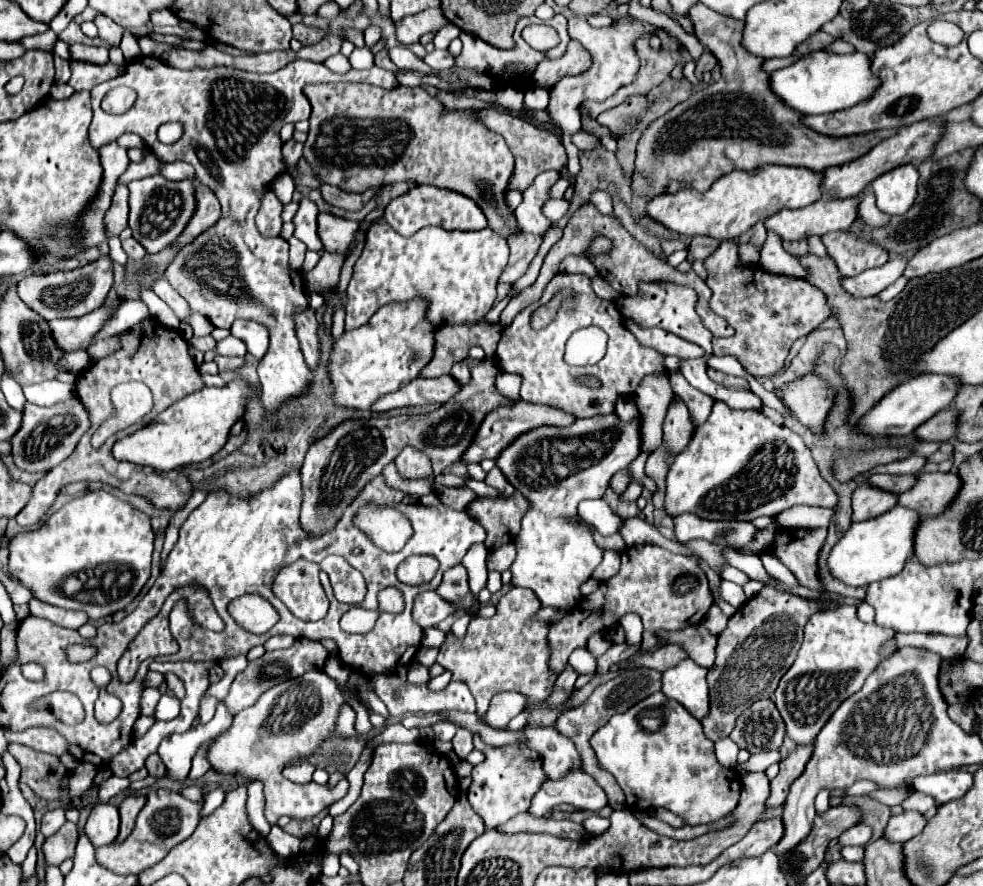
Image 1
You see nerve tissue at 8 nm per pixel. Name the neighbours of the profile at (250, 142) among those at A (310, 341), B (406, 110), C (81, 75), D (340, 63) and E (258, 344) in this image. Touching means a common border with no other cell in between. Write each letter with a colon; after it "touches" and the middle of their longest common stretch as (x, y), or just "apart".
A: touches (297, 336)
B: touches (362, 81)
C: touches (108, 79)
D: touches (333, 71)
E: touches (261, 325)

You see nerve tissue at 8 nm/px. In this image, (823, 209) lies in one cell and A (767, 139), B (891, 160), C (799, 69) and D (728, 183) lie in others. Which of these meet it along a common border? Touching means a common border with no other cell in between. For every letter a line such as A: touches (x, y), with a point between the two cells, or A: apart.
A: apart
B: touches (839, 199)
C: apart
D: touches (793, 208)

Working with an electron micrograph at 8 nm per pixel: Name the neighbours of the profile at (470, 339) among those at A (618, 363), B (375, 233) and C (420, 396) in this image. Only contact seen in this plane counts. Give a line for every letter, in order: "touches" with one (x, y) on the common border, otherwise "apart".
A: touches (497, 343)
B: touches (459, 324)
C: touches (434, 377)

